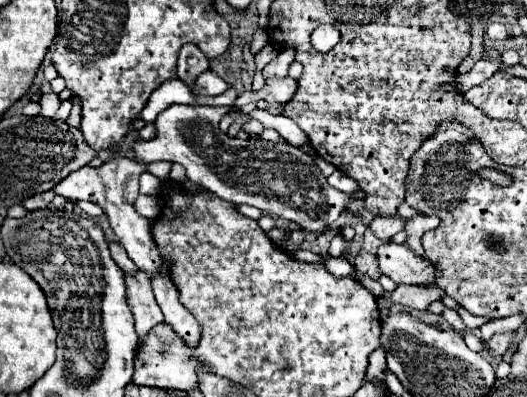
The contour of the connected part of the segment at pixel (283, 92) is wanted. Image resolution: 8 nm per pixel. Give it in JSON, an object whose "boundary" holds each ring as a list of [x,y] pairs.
{"boundary":[[[290,77],[284,79],[276,79],[276,81],[266,81],[264,89],[260,89],[258,93],[244,93],[244,101],[258,101],[258,99],[266,99],[266,101],[290,101],[290,97],[294,97],[296,91],[296,81]]]}

